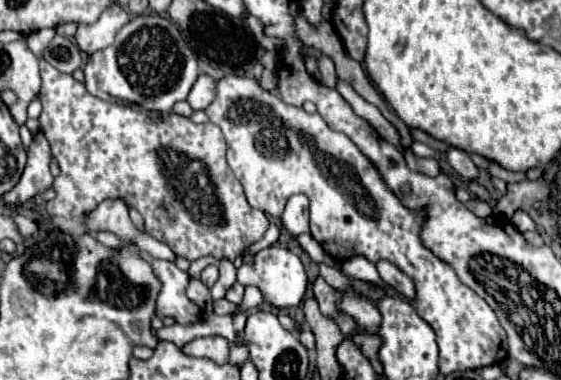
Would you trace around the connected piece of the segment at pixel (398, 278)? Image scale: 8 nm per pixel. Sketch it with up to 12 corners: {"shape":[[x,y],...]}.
{"shape":[[380,261],[378,267],[390,287],[410,301],[416,299],[412,279],[398,267]]}

